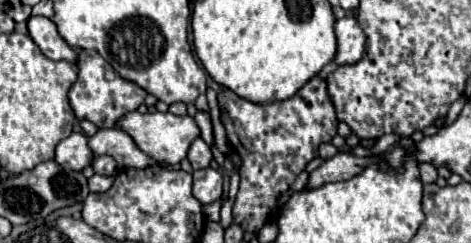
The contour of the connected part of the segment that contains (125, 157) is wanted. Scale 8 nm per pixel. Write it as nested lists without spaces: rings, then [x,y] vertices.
[[[116,128],[98,130],[92,138],[88,138],[88,148],[92,150],[92,156],[108,154],[118,162],[118,168],[146,168],[148,164],[154,164],[152,158],[144,156],[132,144],[132,138],[126,132],[120,132]]]

